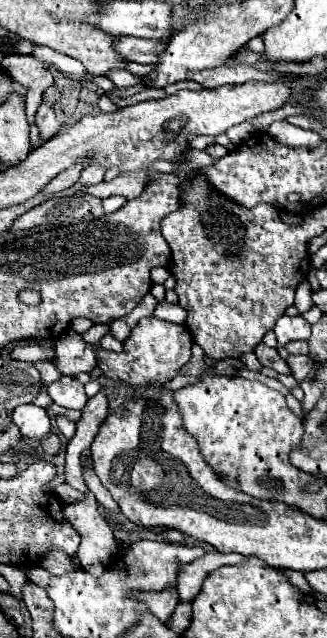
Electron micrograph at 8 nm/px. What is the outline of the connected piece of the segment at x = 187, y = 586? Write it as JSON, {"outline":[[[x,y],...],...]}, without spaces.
{"outline":[[[212,552],[212,554],[204,554],[200,560],[194,560],[194,562],[186,564],[184,568],[180,568],[180,574],[178,574],[177,591],[180,601],[193,601],[194,596],[200,592],[202,582],[208,576],[210,570],[216,570],[216,568],[220,568],[224,564],[240,564],[242,560],[247,558],[242,554]]]}

